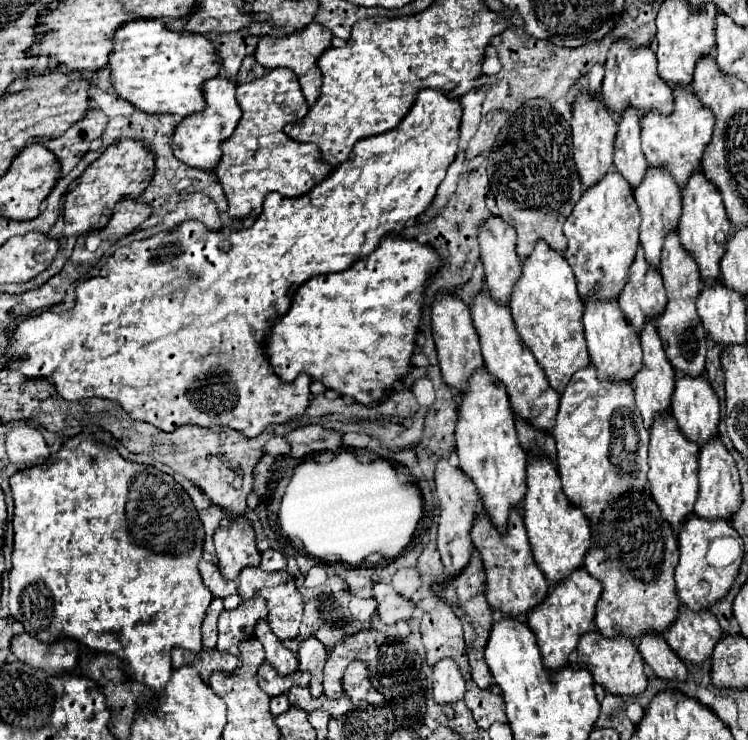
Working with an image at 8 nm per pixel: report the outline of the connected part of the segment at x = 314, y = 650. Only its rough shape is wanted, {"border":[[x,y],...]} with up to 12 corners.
{"border":[[317,638],[299,644],[299,670],[311,674],[311,694],[323,694],[327,650]]}

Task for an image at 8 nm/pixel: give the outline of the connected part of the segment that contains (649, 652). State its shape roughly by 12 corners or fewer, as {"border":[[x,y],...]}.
{"border":[[663,636],[639,640],[657,678],[687,680],[689,670]]}

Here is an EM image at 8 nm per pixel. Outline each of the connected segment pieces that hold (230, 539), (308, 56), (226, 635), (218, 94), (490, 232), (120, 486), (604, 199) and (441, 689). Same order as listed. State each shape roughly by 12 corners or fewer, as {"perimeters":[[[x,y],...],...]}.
{"perimeters":[[[237,516],[215,530],[219,570],[235,580],[261,562],[253,524]],[[323,24],[261,38],[255,58],[291,68],[309,106],[321,90],[319,54],[333,34]],[[263,598],[243,600],[219,616],[217,650],[239,654],[267,618]],[[207,80],[207,108],[175,130],[175,156],[215,170],[241,120],[235,84]],[[501,218],[479,230],[485,284],[507,306],[519,280],[515,230]],[[83,440],[11,476],[9,610],[161,690],[203,526]],[[615,172],[565,220],[583,300],[617,300],[639,246],[639,208]],[[453,660],[433,666],[439,704],[461,700],[465,678]]]}

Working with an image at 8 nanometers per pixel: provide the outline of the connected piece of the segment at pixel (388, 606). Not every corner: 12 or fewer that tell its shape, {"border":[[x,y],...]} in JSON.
{"border":[[375,584],[379,618],[385,624],[409,620],[415,604],[391,584]]}

